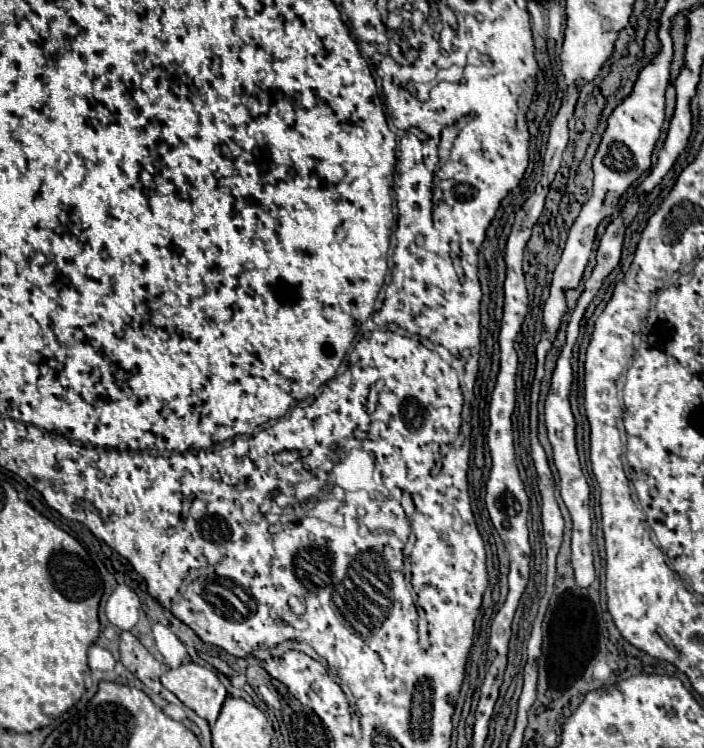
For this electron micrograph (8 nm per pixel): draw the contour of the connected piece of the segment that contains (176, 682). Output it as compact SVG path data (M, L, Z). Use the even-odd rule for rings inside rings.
M184 663L164 673L162 685L172 691L186 707L196 711L196 715L206 719L210 727L216 723L226 699L226 689L214 671L196 663Z

